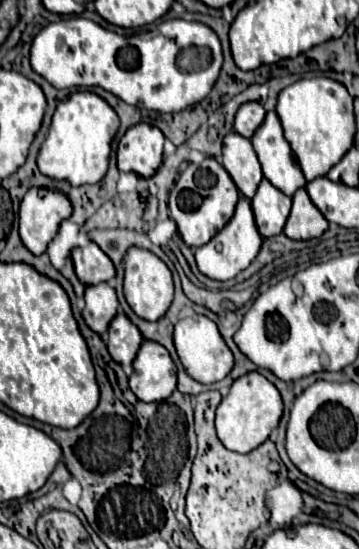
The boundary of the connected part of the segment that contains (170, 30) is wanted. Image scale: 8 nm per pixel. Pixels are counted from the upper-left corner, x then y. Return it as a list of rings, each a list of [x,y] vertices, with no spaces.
[[[74,16],[44,26],[30,46],[32,70],[54,88],[100,86],[126,104],[156,110],[180,112],[208,96],[220,68],[222,46],[212,28],[182,18],[164,20],[158,30],[122,36],[96,22]]]

